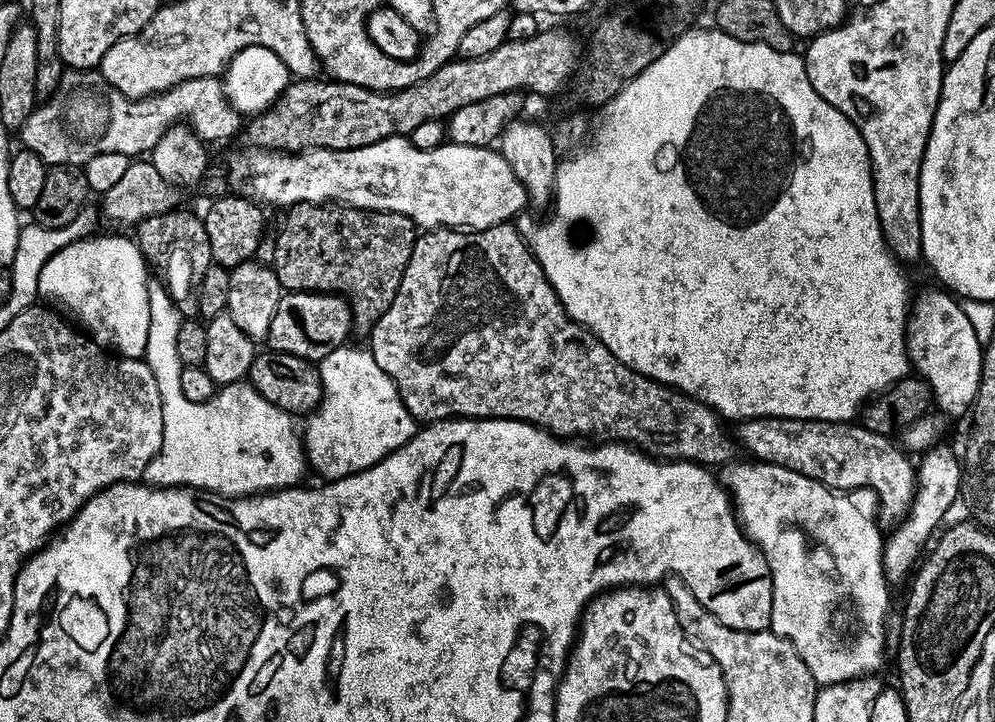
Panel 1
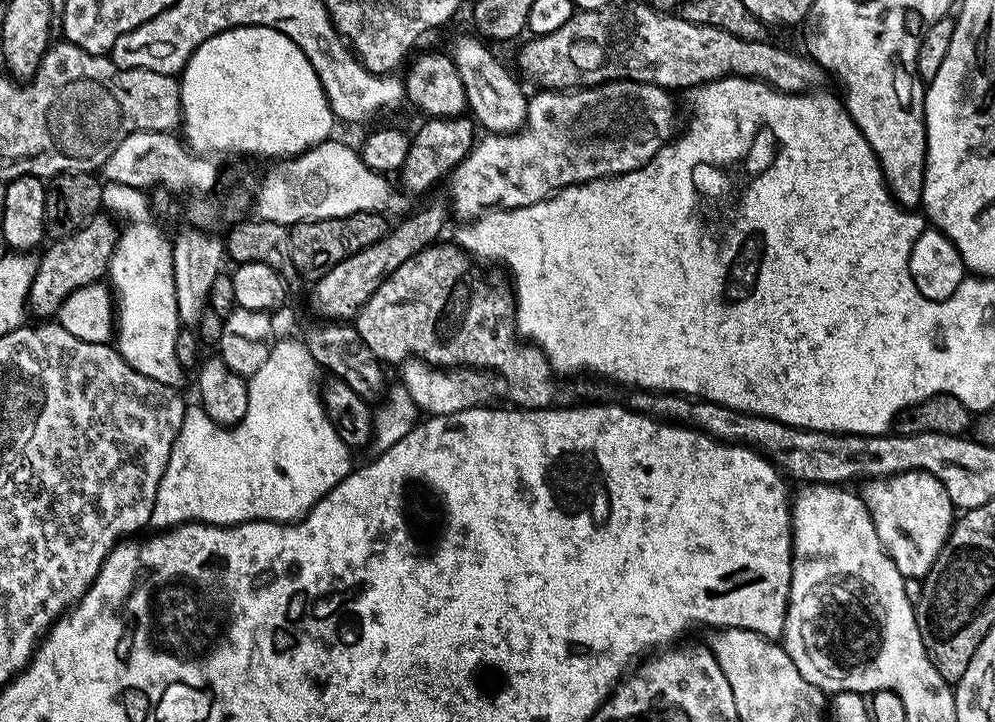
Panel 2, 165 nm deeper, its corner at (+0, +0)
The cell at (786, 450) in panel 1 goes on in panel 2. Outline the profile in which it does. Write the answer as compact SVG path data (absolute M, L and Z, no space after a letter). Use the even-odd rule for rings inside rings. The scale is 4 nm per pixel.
M899 472L879 480L864 480L862 499L872 515L878 542L904 577L919 581L934 566L942 546L952 533L954 505L946 494L946 486L925 472Z

